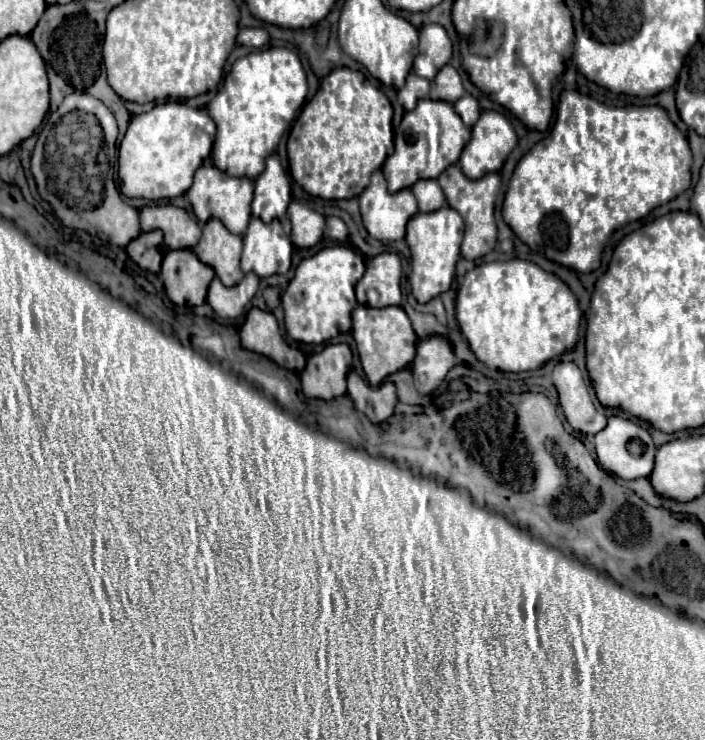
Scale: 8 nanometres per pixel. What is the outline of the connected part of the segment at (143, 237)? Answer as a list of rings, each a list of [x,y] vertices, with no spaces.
[[[152,230],[152,232],[142,232],[138,238],[134,238],[126,246],[126,252],[140,268],[150,272],[160,272],[160,264],[168,248],[162,240],[162,232]]]

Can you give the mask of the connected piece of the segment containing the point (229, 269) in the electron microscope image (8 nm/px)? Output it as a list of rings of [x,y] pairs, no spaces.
[[[210,218],[202,230],[200,242],[194,246],[194,254],[210,264],[216,276],[226,286],[238,284],[244,272],[240,268],[242,254],[242,236],[232,234],[218,218]]]

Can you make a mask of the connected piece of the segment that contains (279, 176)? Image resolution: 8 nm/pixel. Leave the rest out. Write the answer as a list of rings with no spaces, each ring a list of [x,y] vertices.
[[[278,156],[266,158],[264,172],[254,181],[252,216],[272,222],[274,218],[286,218],[286,208],[292,199],[291,181],[287,171],[280,164]]]

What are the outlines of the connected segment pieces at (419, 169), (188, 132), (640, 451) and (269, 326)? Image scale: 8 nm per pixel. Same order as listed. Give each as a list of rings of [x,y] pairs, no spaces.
[[[420,100],[412,112],[404,114],[404,120],[394,134],[394,154],[390,154],[382,166],[382,174],[388,180],[390,192],[410,188],[422,178],[436,178],[444,168],[458,162],[458,156],[468,140],[470,128],[458,120],[452,104],[442,100]]]
[[[166,102],[150,112],[132,116],[118,148],[120,192],[130,198],[174,198],[184,194],[194,172],[210,156],[216,124],[204,108],[190,108],[184,102]]]
[[[620,416],[608,418],[608,426],[594,436],[594,446],[596,446],[596,456],[598,456],[600,466],[610,474],[616,474],[624,480],[634,480],[634,478],[650,476],[650,472],[652,472],[656,446],[652,442],[648,430],[640,428],[632,420],[626,420]]]
[[[252,308],[246,314],[246,320],[240,328],[240,340],[244,348],[268,356],[270,360],[274,360],[278,366],[286,370],[302,372],[306,364],[304,354],[300,350],[290,348],[280,336],[280,328],[272,312]]]

